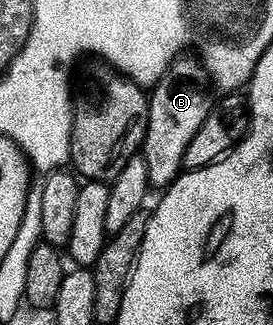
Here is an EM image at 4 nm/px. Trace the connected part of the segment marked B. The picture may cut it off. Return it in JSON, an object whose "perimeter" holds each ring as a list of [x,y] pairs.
{"perimeter":[[[182,55],[175,60],[172,66],[173,75],[167,75],[153,86],[152,92],[149,94],[150,110],[148,111],[148,127],[146,128],[146,138],[142,140],[140,156],[146,160],[148,167],[148,179],[151,186],[165,187],[172,184],[179,173],[183,172],[182,160],[184,159],[184,151],[188,147],[188,143],[192,139],[192,135],[196,135],[196,131],[200,131],[200,123],[204,123],[204,119],[210,113],[212,104],[211,98],[206,98],[205,85],[208,85],[208,74],[201,60],[186,57],[190,55]]]}

